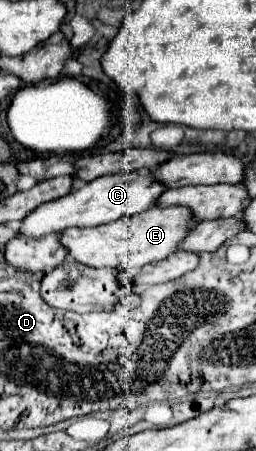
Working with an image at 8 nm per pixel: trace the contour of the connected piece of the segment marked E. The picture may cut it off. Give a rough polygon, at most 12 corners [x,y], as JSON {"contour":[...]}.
{"contour":[[152,207],[62,245],[90,267],[140,269],[170,257],[194,227],[186,207]]}

